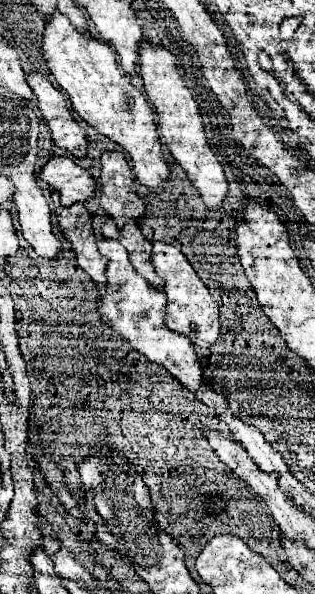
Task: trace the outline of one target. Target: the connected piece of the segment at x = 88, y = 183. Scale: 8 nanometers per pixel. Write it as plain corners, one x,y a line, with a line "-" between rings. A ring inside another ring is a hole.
69,156
51,158
41,170
41,180
51,190
59,192
63,206
85,202
95,194
93,176
77,166

